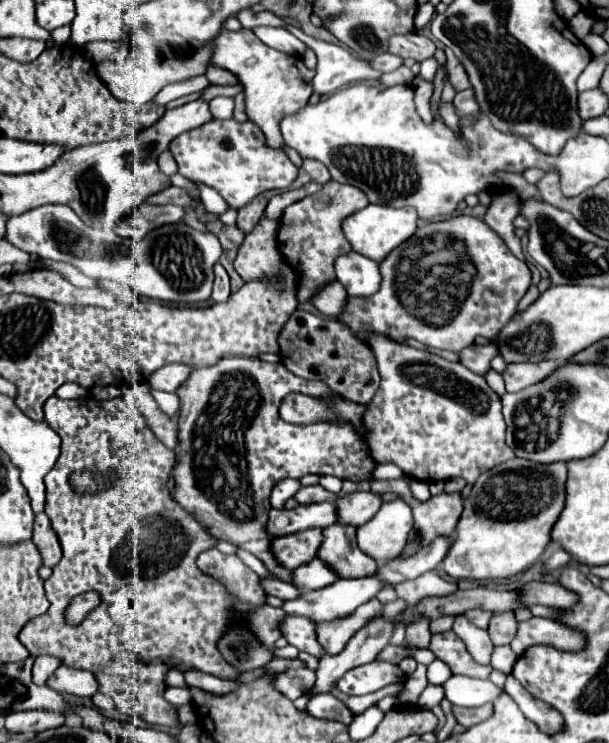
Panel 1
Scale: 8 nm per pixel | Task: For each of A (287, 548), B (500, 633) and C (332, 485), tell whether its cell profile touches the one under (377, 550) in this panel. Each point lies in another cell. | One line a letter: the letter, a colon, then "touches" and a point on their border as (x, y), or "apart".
A: apart
B: apart
C: apart

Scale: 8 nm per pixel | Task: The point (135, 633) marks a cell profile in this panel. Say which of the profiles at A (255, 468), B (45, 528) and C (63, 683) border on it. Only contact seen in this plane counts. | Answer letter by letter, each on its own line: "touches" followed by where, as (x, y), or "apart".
A: touches (182, 505)
B: touches (57, 536)
C: touches (84, 669)

